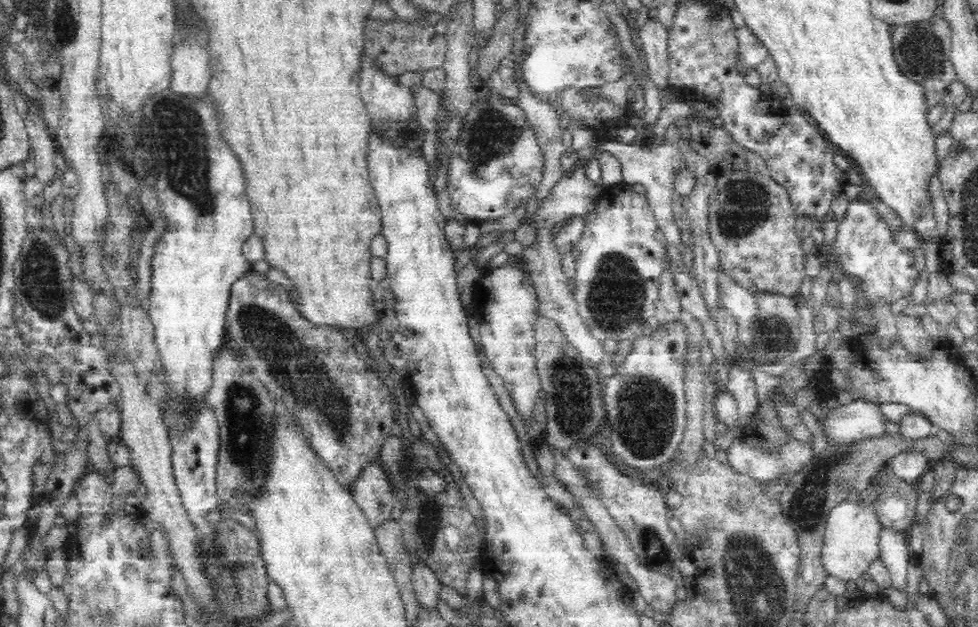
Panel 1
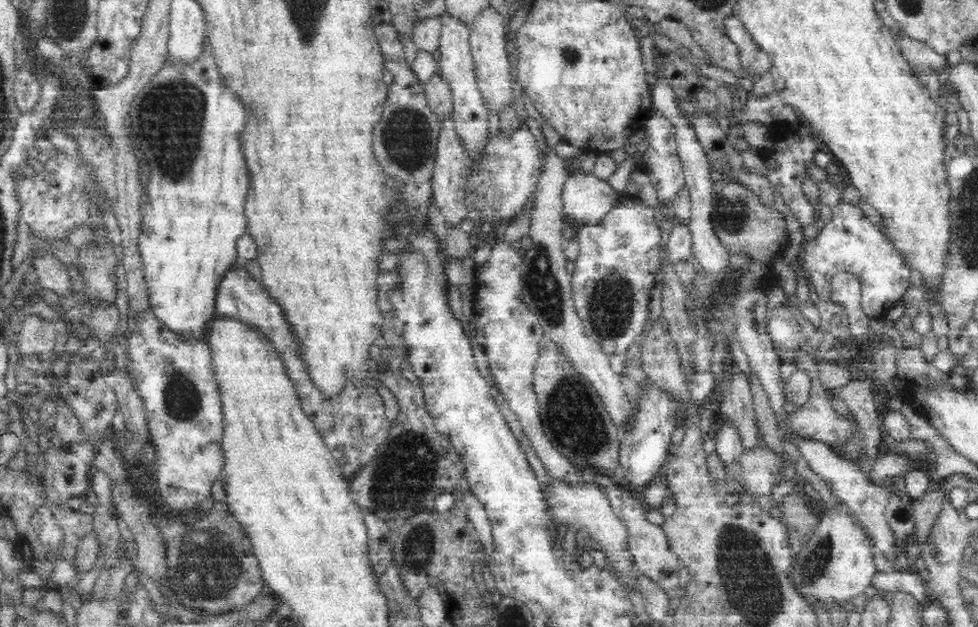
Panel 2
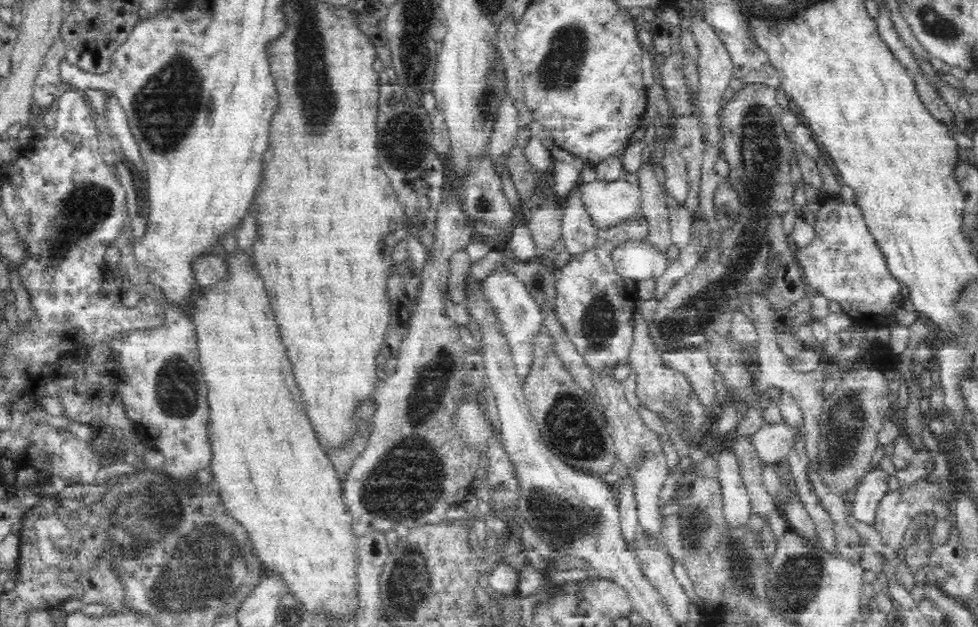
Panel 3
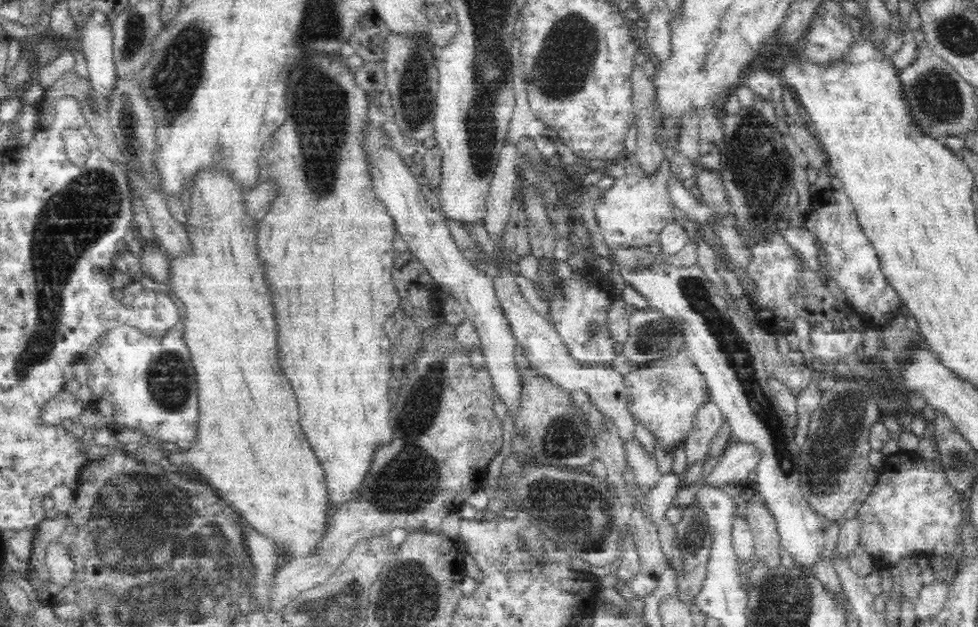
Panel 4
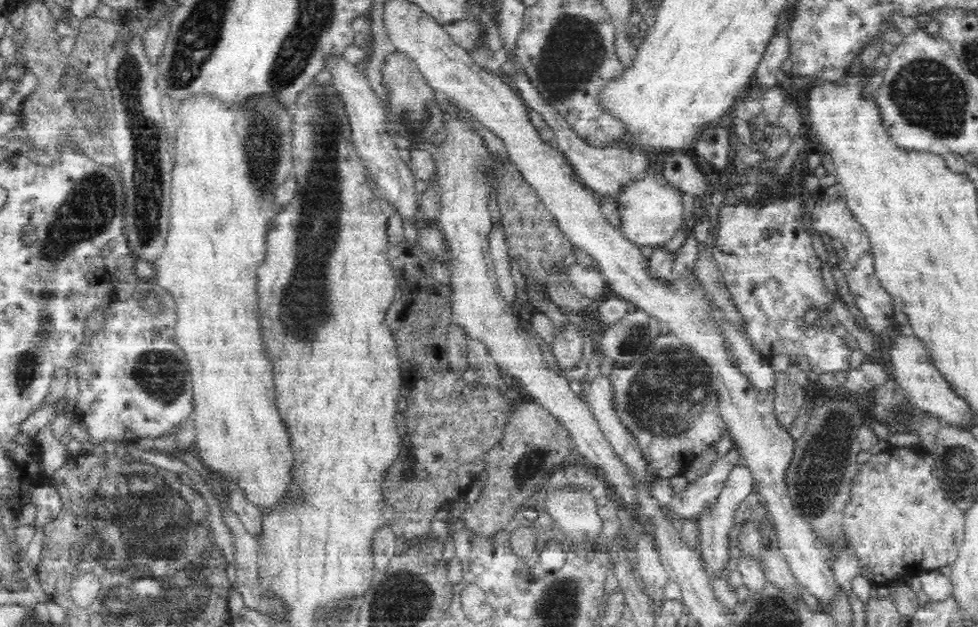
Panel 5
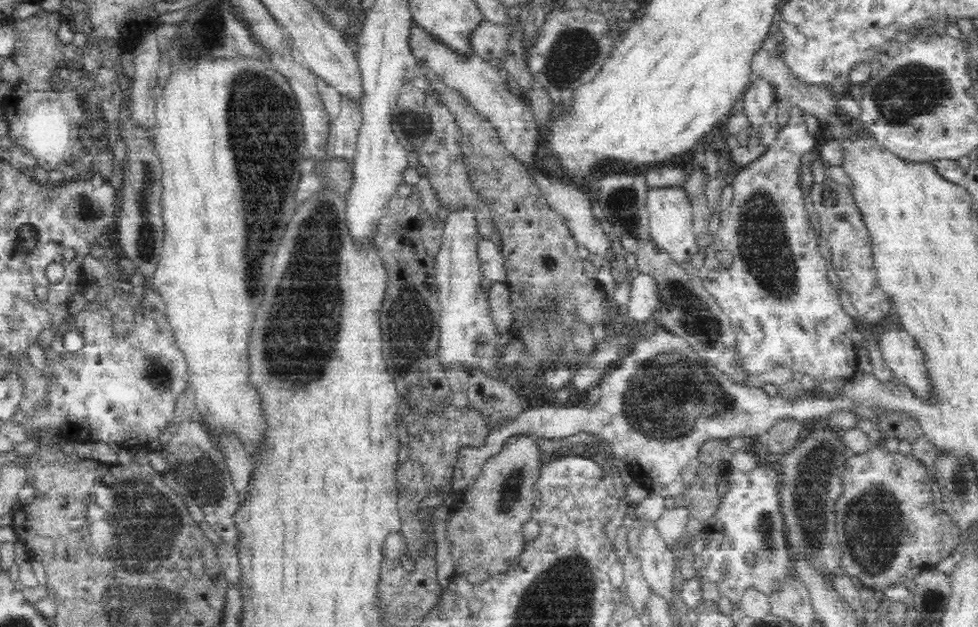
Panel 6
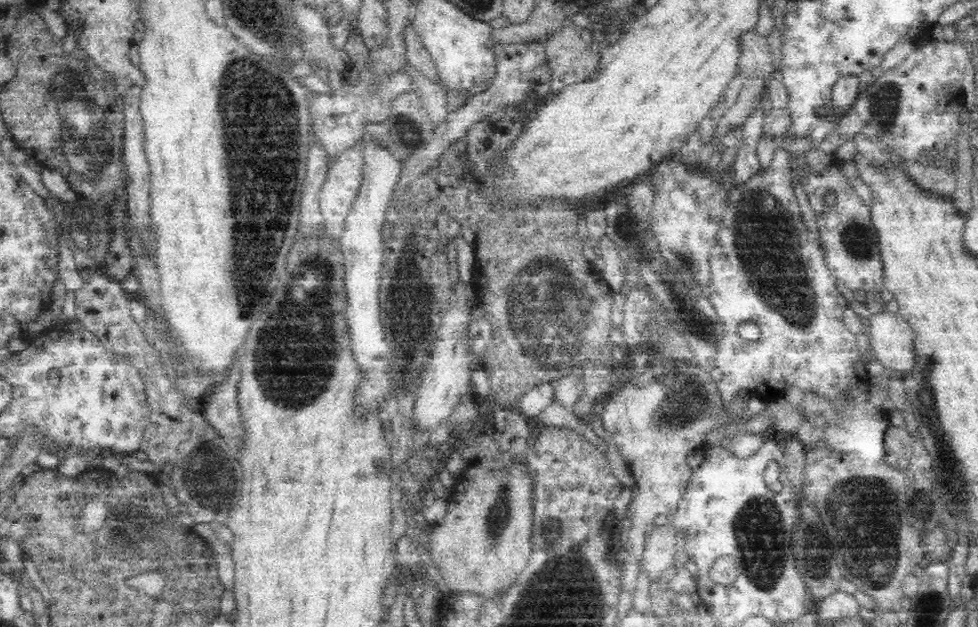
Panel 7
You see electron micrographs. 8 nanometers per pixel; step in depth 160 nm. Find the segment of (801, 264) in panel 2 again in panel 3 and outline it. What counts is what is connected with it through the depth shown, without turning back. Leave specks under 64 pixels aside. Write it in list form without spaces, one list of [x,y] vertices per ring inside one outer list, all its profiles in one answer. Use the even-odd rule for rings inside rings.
[[[827,193],[819,199],[819,205],[813,226],[815,237],[812,244],[802,250],[796,249],[810,286],[824,294],[828,300],[838,302],[843,312],[865,328],[878,328],[889,323],[900,307],[902,286],[888,273],[882,252],[867,229],[860,208],[856,204],[846,202],[839,194]]]

